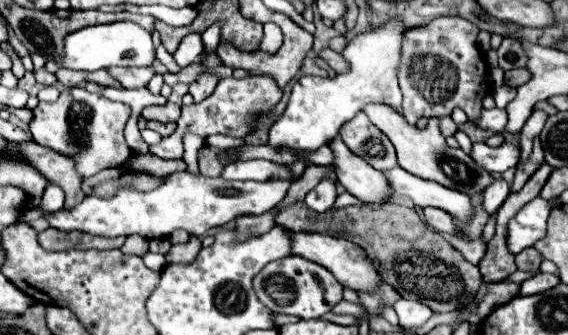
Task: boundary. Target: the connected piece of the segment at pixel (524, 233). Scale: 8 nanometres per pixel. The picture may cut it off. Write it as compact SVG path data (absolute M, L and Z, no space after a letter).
M534 198L522 208L522 212L514 216L514 220L508 224L508 230L506 230L506 244L514 256L524 248L534 246L536 240L544 238L550 210L552 210L550 202L542 198Z

